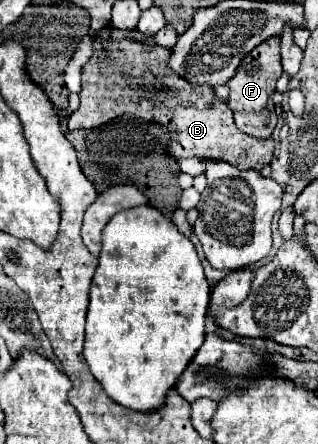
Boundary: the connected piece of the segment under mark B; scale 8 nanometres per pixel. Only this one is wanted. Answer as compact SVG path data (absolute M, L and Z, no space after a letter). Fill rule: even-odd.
M104 26L102 30L92 30L92 56L90 60L82 66L82 92L80 92L80 108L68 116L68 130L80 130L80 128L96 128L106 122L110 122L116 116L122 114L132 114L136 118L144 118L150 122L160 122L164 124L170 134L172 142L168 146L168 152L176 160L184 158L204 158L204 160L224 160L230 162L238 168L256 168L260 170L262 166L270 164L274 156L274 140L272 138L254 138L244 132L240 132L234 124L232 110L228 108L226 100L216 98L214 88L210 84L200 84L192 86L186 78L178 76L170 66L168 58L172 56L170 48L164 46L146 46L138 40L128 38L126 30L116 30L114 26ZM158 84L166 84L168 92L160 92Z

